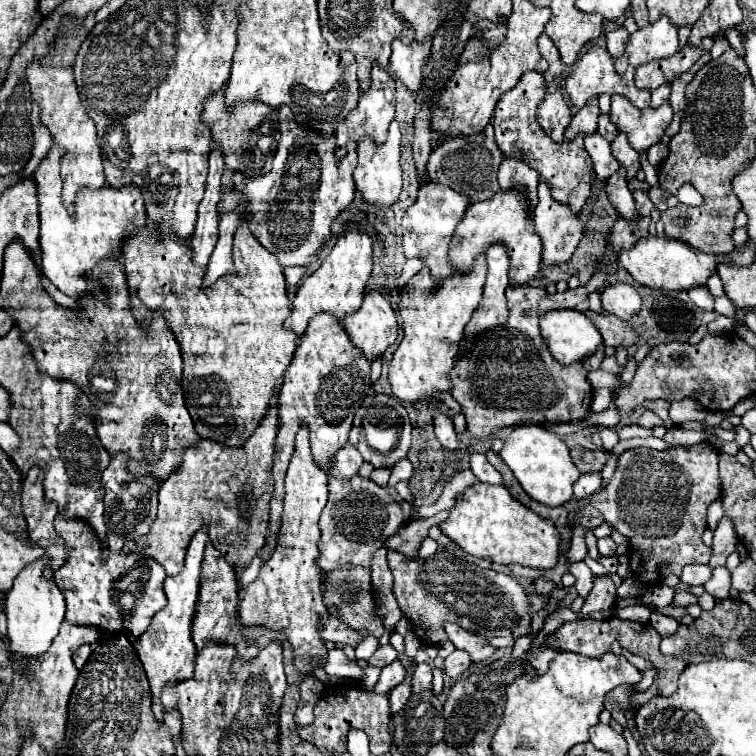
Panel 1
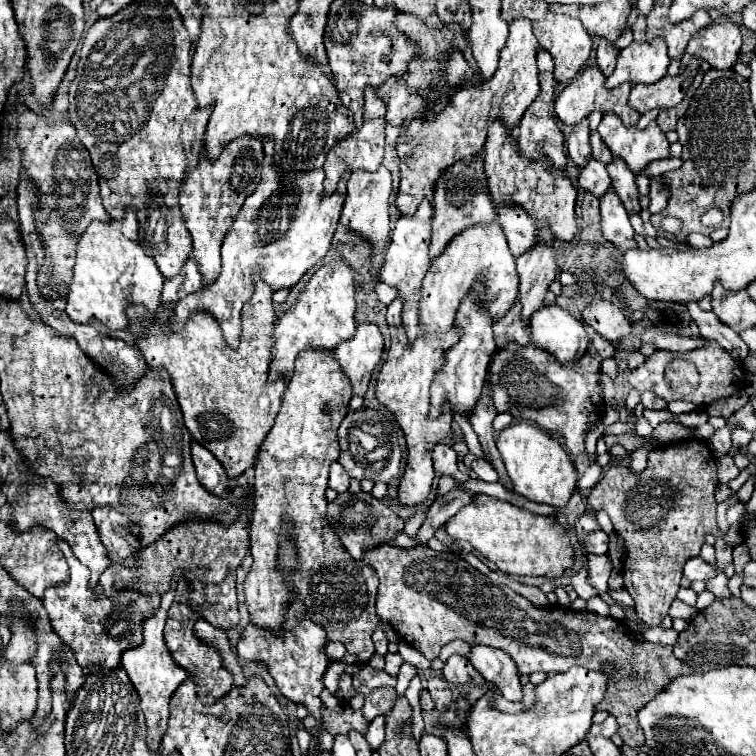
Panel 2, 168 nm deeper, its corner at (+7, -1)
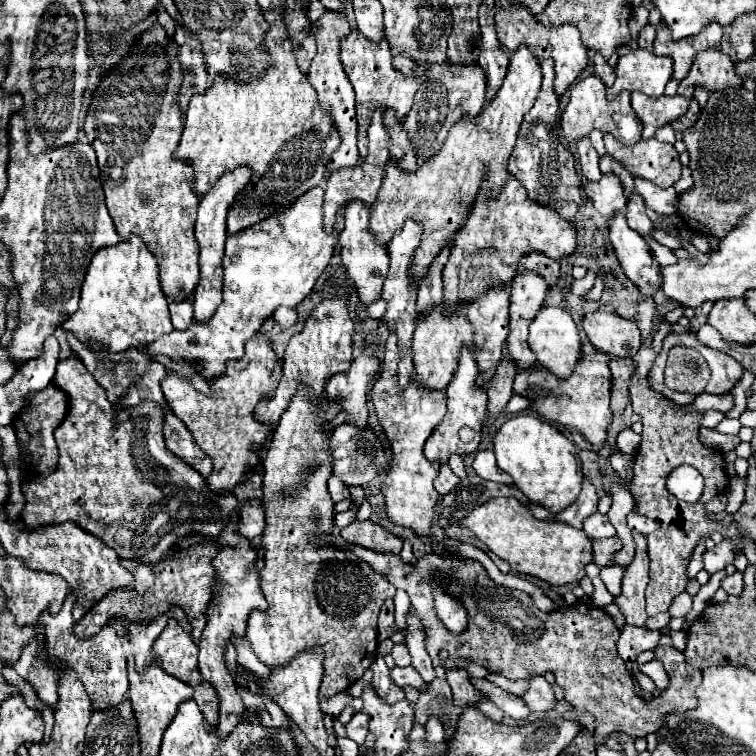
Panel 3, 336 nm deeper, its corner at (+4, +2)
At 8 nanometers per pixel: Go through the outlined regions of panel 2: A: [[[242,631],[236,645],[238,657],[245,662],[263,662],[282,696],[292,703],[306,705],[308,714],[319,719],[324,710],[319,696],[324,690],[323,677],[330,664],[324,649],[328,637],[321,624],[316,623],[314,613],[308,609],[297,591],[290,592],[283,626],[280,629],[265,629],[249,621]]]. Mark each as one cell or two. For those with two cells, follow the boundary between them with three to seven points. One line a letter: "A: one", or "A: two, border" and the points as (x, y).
A: one

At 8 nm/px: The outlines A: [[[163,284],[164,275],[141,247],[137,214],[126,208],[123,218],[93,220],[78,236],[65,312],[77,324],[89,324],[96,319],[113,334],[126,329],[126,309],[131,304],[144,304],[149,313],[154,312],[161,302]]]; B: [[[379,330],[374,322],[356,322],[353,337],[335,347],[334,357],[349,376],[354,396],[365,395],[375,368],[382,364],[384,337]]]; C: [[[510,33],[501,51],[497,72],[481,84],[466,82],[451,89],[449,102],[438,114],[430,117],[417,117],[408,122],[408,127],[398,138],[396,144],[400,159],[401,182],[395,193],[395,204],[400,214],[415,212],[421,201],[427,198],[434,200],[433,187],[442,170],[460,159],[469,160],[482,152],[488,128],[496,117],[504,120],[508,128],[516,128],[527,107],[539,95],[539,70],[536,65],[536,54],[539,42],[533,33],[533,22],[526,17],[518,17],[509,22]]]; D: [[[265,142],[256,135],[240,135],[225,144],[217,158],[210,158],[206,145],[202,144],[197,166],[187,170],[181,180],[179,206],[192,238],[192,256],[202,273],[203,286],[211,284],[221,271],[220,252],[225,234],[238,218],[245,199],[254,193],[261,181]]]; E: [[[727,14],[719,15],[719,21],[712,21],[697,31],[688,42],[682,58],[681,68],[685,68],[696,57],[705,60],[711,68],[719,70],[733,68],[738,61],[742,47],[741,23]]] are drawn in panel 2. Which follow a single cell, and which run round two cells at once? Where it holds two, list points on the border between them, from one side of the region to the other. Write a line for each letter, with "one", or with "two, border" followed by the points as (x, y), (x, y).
A: one
B: one
C: one
D: one
E: one

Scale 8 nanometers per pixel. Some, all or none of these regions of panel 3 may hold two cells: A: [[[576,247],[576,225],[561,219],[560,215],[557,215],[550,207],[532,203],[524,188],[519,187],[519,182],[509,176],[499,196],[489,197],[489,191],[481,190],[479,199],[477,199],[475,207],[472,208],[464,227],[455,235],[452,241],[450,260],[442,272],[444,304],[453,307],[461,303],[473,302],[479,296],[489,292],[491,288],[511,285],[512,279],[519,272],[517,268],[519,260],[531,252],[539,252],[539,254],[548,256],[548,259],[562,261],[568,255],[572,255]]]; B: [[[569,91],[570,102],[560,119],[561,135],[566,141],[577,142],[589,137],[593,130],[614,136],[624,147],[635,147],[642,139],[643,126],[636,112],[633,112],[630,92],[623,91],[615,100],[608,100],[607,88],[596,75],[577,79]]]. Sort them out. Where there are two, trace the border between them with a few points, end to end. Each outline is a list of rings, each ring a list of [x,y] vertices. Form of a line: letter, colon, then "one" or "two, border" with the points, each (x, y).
A: one
B: one

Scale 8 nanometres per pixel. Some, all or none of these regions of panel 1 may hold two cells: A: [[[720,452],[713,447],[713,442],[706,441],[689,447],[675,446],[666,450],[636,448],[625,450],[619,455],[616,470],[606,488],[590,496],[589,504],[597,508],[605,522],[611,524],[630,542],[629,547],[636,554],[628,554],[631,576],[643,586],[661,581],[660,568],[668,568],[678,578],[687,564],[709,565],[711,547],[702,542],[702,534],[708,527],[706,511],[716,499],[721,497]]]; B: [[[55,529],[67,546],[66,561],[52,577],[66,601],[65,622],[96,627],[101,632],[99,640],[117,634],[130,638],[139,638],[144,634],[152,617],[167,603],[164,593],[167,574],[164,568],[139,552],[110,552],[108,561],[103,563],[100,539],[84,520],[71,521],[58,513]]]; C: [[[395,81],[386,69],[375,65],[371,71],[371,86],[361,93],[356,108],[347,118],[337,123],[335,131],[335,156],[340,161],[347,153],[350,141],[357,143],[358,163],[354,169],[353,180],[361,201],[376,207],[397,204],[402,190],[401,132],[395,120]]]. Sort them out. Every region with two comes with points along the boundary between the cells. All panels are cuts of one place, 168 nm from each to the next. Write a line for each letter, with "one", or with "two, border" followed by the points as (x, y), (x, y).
A: one
B: one
C: two, border (394, 120), (388, 126), (383, 144), (378, 145), (369, 137), (357, 143)

